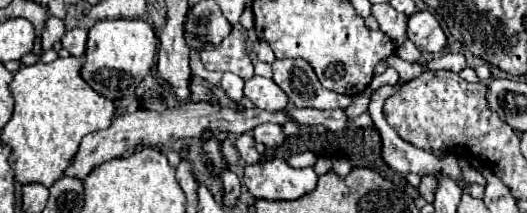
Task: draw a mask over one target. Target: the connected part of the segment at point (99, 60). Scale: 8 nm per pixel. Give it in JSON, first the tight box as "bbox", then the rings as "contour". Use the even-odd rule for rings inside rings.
{"bbox":[82,19,156,99],"contour":[[[114,19],[114,21],[98,21],[88,31],[86,55],[82,77],[84,81],[108,99],[122,99],[134,95],[136,87],[142,83],[146,73],[154,65],[156,57],[156,35],[148,21],[144,19]]]}

